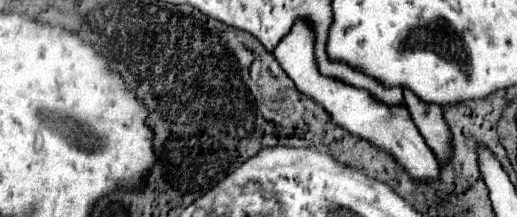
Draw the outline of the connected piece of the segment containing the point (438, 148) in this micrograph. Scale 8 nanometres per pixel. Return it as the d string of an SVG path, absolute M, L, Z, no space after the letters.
M402 88L402 92L406 108L410 110L416 126L420 128L420 134L424 136L426 144L432 148L436 158L444 164L450 158L450 130L440 106L422 102L420 98L416 98L416 94L412 94L412 90Z

